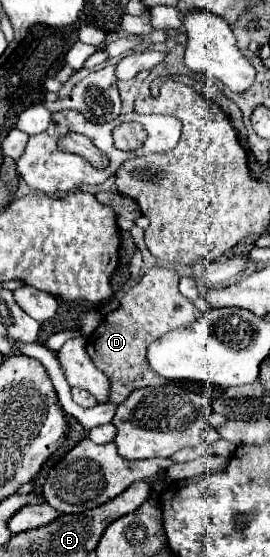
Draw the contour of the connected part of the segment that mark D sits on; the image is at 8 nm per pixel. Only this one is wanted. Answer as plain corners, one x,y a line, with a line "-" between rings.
150,268
136,286
132,286
126,296
120,300
120,308
110,312
100,326
94,330
92,336
86,340
86,352
96,364
110,378
110,402
120,404
132,390
144,386
158,386
164,384
166,378
158,378
146,366
146,348
162,334
192,324
200,310
188,298
184,298
178,290
180,274
170,268

